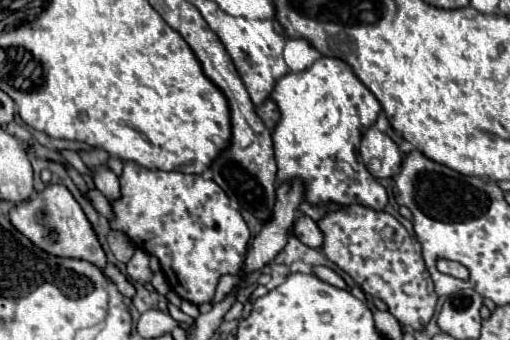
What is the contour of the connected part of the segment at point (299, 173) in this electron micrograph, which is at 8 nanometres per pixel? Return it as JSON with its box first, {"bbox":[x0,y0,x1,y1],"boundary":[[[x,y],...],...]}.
{"bbox":[271,58,387,210],"boundary":[[[319,58],[311,68],[303,72],[289,72],[277,80],[271,100],[279,108],[279,122],[273,130],[273,150],[277,162],[277,180],[289,182],[299,178],[303,182],[305,200],[311,206],[325,206],[329,202],[339,206],[361,204],[373,210],[383,210],[387,204],[387,190],[369,174],[359,158],[359,142],[365,130],[369,130],[379,112],[381,104],[371,94],[369,88],[361,84],[361,80],[353,74],[351,66],[337,58]]]}

